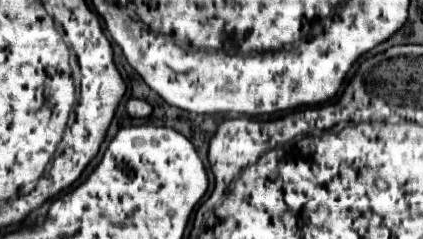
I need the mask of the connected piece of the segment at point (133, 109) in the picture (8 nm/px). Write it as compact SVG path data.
M132 98L132 100L128 100L128 104L126 104L126 110L128 110L128 114L130 114L132 118L146 118L146 116L150 116L150 112L152 112L152 106L150 106L146 100Z

